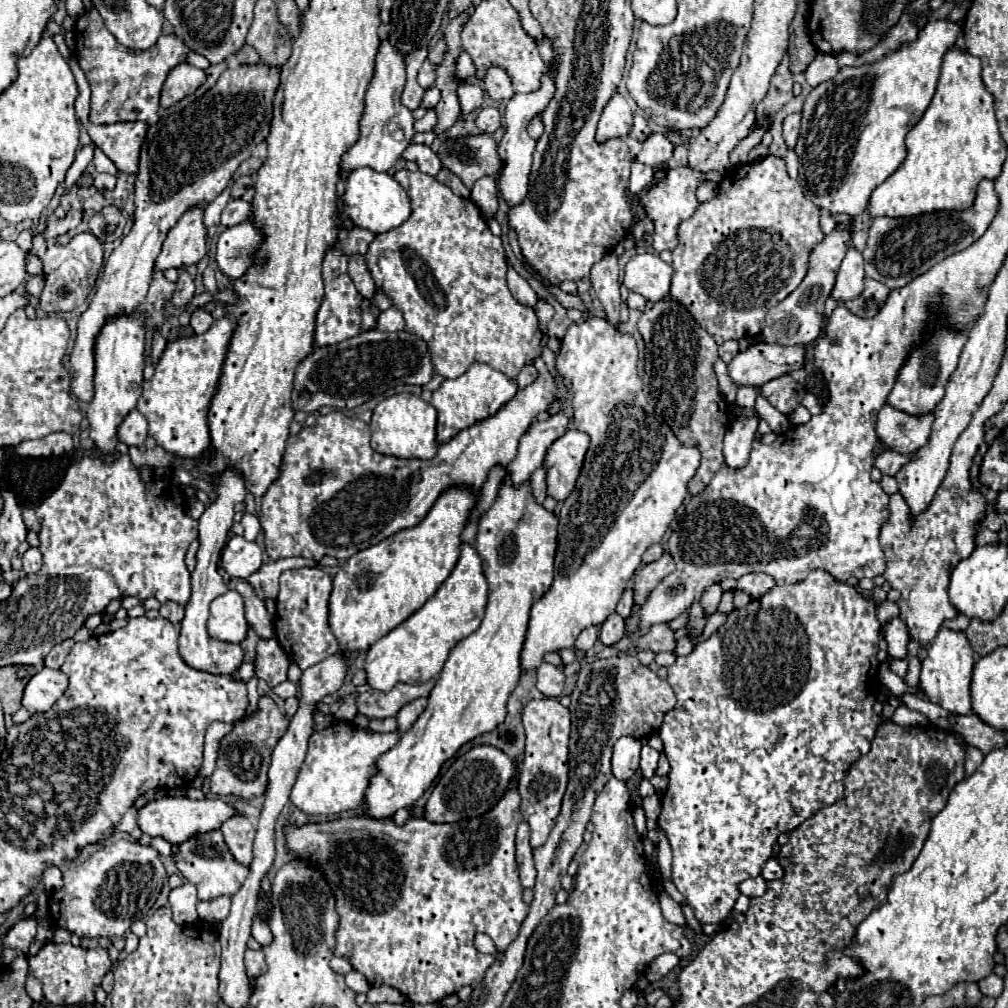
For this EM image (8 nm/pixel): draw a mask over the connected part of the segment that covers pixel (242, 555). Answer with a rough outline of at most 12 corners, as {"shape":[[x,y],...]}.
{"shape":[[232,536],[220,562],[228,576],[260,570],[262,548]]}

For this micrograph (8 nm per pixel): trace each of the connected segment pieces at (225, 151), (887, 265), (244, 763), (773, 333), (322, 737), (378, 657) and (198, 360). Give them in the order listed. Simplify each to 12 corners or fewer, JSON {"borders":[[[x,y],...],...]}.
{"borders":[[[228,68],[148,128],[134,226],[78,320],[70,388],[96,334],[144,302],[166,234],[266,140],[280,70]],[[992,180],[966,210],[872,220],[866,278],[902,288],[974,244]],[[276,702],[222,740],[210,792],[262,796],[270,756],[290,726]],[[844,226],[818,244],[810,270],[768,310],[766,344],[810,344],[850,236]],[[336,722],[310,736],[290,802],[340,814],[364,802],[398,734]],[[470,544],[438,592],[376,640],[368,686],[438,676],[484,618],[488,584]],[[236,320],[170,342],[136,408],[182,458],[214,456],[208,410]]]}

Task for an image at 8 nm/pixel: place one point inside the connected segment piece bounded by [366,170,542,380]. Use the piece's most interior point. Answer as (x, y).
(441, 267)

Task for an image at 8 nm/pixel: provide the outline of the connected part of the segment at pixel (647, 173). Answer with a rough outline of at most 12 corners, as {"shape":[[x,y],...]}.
{"shape":[[632,160],[630,192],[640,194],[650,184],[654,170]]}

